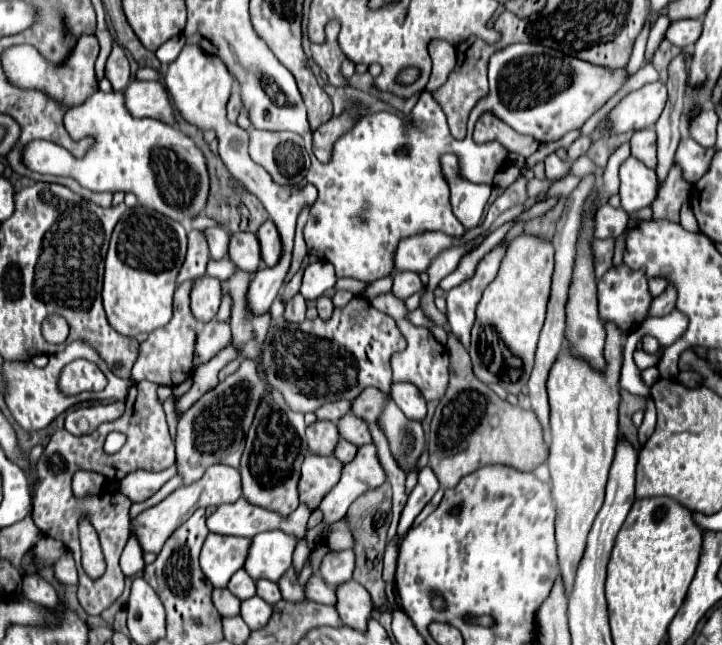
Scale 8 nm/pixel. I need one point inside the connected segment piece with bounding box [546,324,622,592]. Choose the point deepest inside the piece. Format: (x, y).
(583, 403)

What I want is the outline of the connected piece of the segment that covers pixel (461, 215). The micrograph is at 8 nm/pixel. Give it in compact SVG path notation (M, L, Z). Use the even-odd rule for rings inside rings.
M444 154L442 156L442 168L446 174L446 180L450 182L450 202L454 216L470 230L480 224L484 206L488 202L488 186L486 184L474 184L468 182L460 172L460 158L456 154Z

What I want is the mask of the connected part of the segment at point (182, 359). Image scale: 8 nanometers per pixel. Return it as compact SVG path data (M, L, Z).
M182 282L176 288L172 320L166 326L150 332L150 336L140 344L140 354L132 368L132 382L150 380L150 382L174 388L192 378L197 320L190 309L190 288L192 288L192 282Z

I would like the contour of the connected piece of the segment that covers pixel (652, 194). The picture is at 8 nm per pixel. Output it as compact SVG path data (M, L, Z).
M630 156L620 166L620 206L632 214L654 202L658 190L656 172Z

